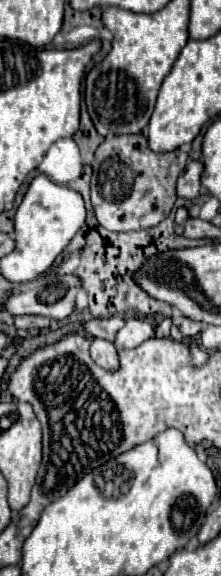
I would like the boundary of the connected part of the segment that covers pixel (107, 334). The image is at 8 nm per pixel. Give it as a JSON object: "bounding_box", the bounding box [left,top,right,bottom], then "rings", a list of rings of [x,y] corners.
{"bounding_box":[85,316,125,340],"rings":[[[111,316],[111,318],[97,318],[89,320],[85,324],[85,332],[91,334],[93,338],[105,338],[105,340],[115,340],[115,334],[123,328],[125,320],[121,316]]]}

